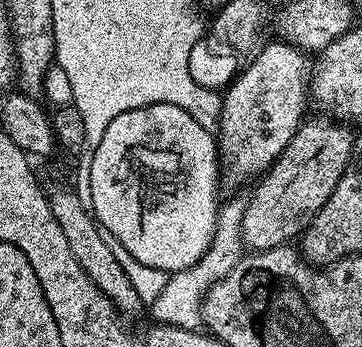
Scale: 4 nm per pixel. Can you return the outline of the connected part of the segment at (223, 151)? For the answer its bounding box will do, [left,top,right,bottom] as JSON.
[217,42,309,183]

